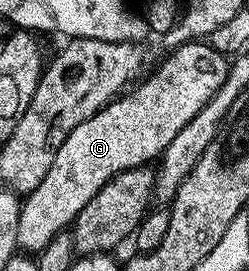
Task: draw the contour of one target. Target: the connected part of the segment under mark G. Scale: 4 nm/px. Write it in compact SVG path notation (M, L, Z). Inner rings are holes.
M210 42L183 43L168 55L151 79L136 91L128 90L112 99L65 137L53 165L49 165L49 173L37 189L25 196L19 208L17 244L24 252L41 252L57 233L68 230L77 213L117 173L158 160L173 137L214 97L227 75L225 56L211 48Z

